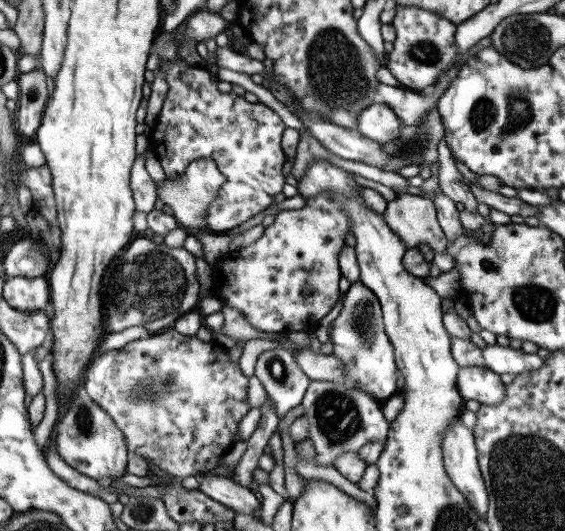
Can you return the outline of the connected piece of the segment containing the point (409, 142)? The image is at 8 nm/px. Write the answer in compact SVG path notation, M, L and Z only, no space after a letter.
M434 106L423 119L421 125L399 124L399 137L391 143L383 143L381 152L385 152L387 163L378 168L383 171L397 172L403 166L419 163L437 162L437 144L444 138L441 117Z

